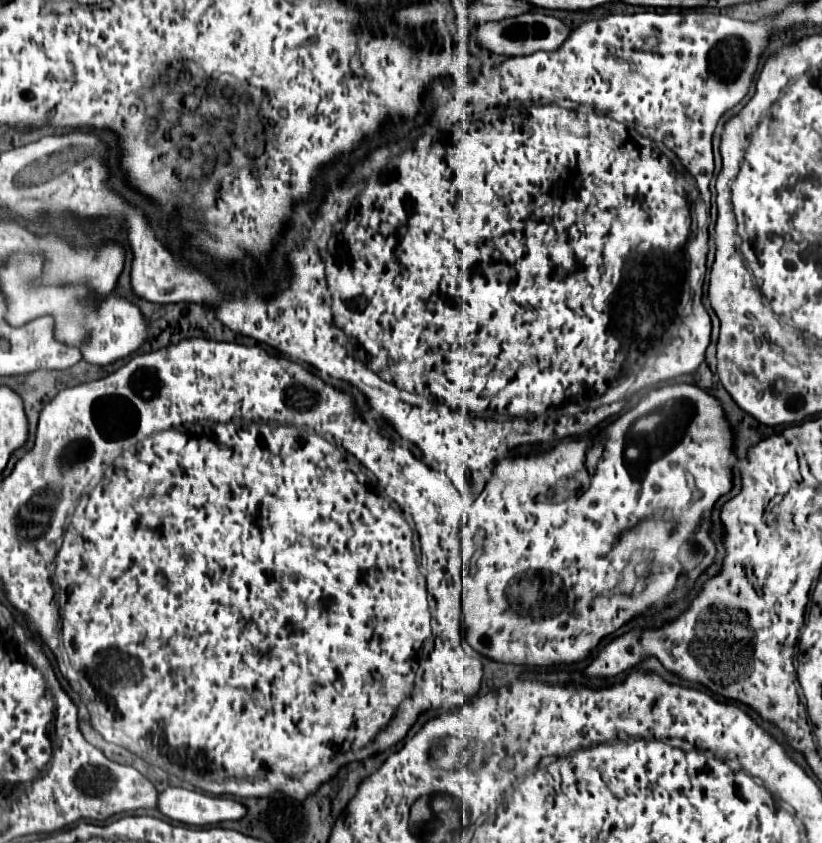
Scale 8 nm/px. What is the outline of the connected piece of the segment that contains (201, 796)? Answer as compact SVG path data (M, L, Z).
M168 786L164 792L158 794L158 810L170 820L190 826L240 820L246 814L246 808L236 800L208 796L204 792L186 790L180 786Z

